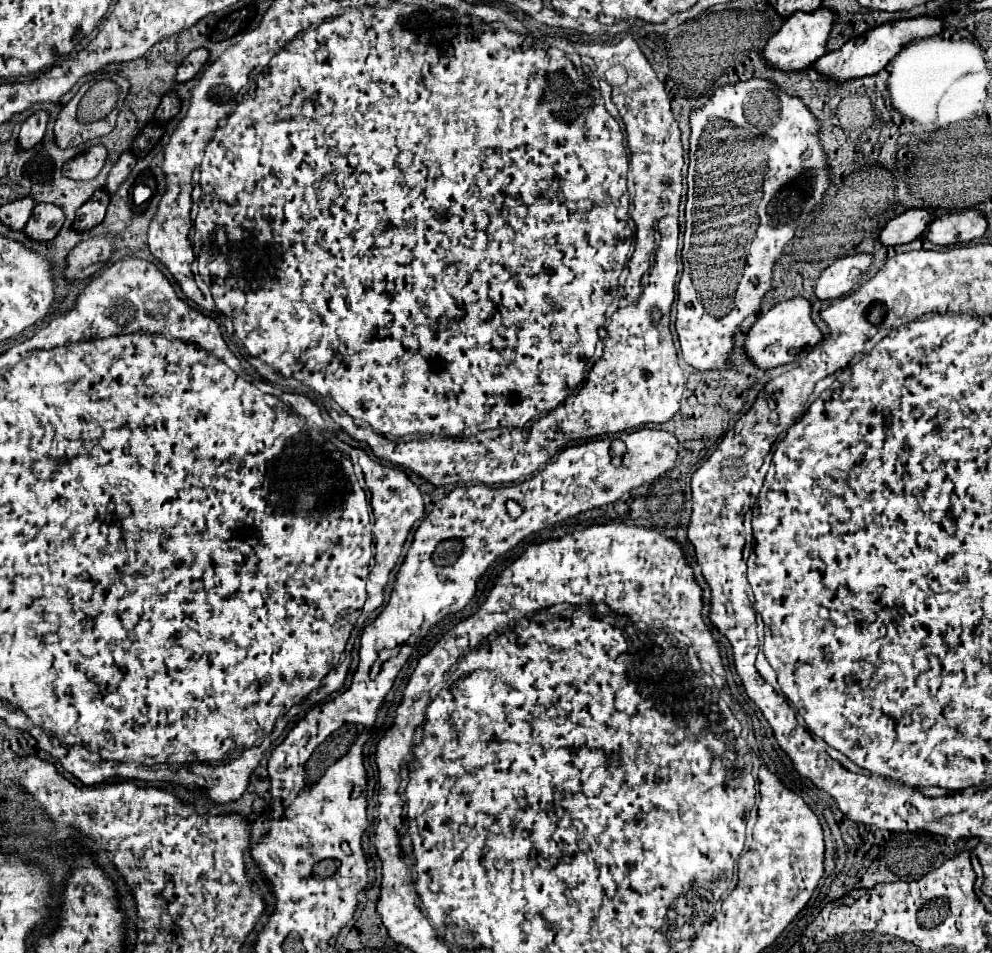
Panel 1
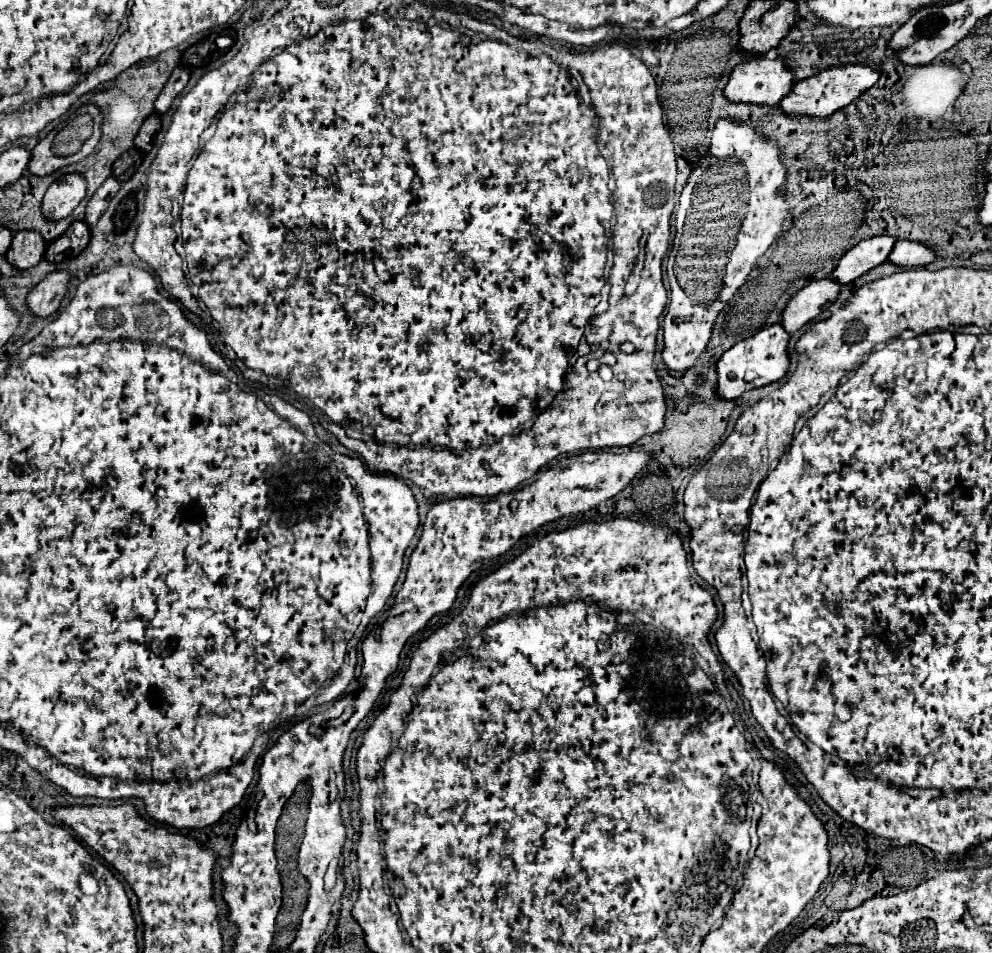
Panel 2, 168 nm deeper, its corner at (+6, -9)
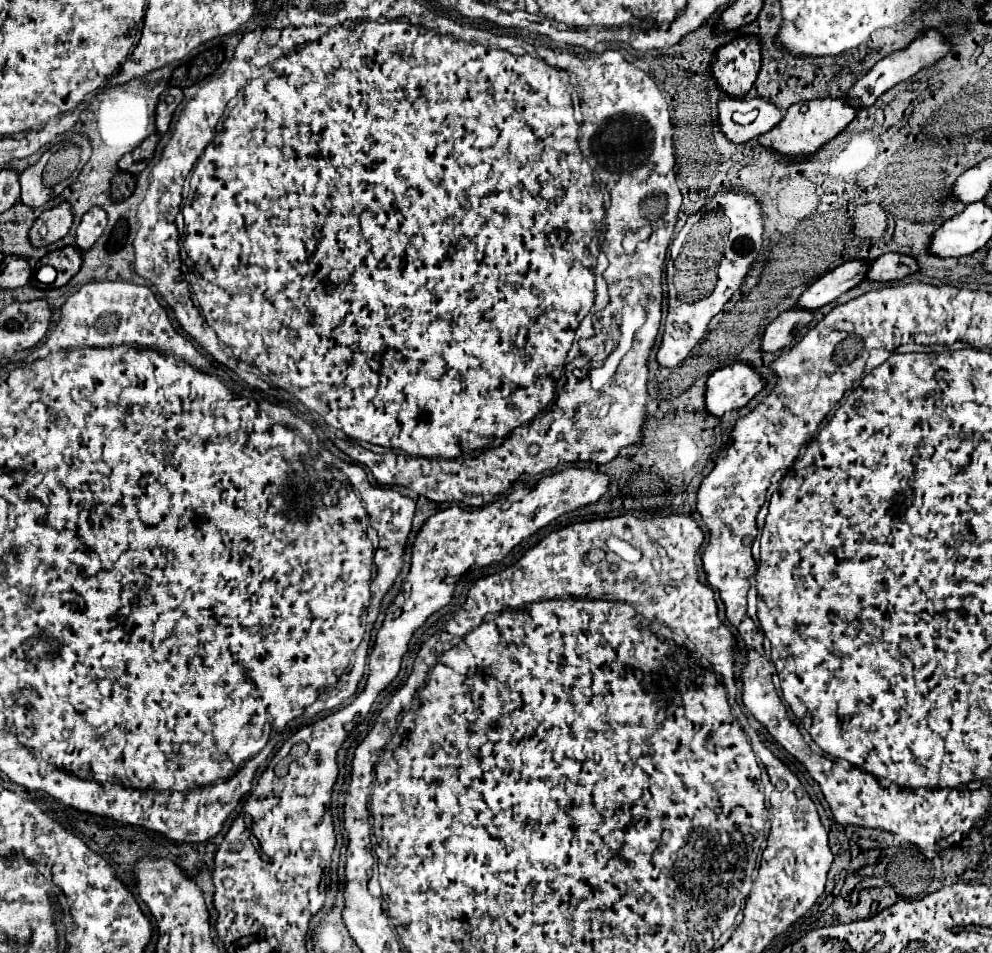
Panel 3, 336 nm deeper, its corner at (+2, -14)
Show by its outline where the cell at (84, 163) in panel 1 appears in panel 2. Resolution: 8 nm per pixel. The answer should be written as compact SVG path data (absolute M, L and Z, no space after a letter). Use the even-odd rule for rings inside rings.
M68 172L62 182L52 182L48 188L44 202L42 202L42 212L46 218L60 220L66 218L86 196L86 178L80 172Z

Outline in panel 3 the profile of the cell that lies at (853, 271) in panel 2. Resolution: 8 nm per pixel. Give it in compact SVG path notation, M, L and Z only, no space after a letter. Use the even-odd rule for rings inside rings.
M848 261L832 271L828 271L824 277L814 281L796 301L796 309L816 311L822 305L834 301L842 293L850 291L854 285L858 285L864 279L864 271L868 269L866 261Z

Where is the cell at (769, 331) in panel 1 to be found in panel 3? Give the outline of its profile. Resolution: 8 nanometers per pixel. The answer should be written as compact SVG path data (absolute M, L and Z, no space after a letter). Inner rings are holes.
M736 363L714 371L706 381L704 409L712 417L744 407L756 393L764 389L762 377L748 365Z

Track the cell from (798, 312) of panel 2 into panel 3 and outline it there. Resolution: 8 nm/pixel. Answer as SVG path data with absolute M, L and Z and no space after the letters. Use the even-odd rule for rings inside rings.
M786 311L786 313L780 313L764 331L762 335L762 341L760 341L760 351L764 353L774 353L774 351L782 351L786 349L796 331L800 331L802 327L810 325L812 323L812 317L814 313L812 311Z

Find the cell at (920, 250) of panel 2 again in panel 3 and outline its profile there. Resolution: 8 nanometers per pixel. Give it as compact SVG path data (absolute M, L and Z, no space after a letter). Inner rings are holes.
M886 253L868 265L866 279L888 283L888 281L900 281L916 271L918 271L918 265L914 259L908 259L908 255Z

